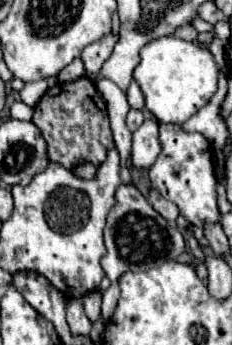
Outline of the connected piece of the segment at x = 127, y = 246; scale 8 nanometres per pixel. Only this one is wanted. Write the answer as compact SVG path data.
M121 184L115 190L115 206L107 214L105 248L107 254L101 258L101 266L111 280L111 286L103 292L101 316L103 320L109 320L119 298L119 278L125 272L141 272L157 268L167 260L175 260L179 254L185 252L185 240L175 226L171 226L159 212L155 212L155 208L133 184Z

